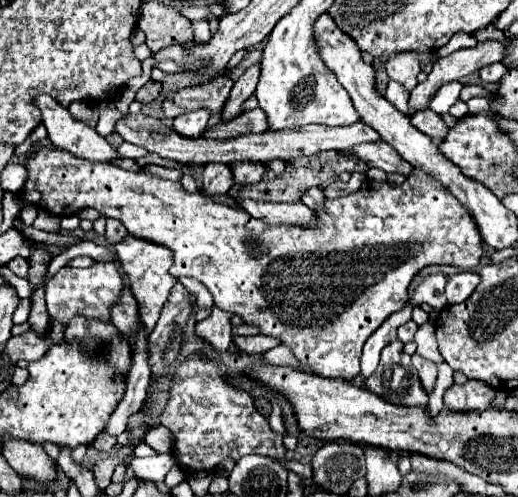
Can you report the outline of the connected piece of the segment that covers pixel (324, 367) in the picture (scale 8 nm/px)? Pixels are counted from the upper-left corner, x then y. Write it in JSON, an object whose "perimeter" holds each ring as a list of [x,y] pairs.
{"perimeter":[[[41,147],[37,149],[37,153],[29,159],[27,163],[27,169],[29,169],[29,177],[25,181],[25,187],[23,187],[23,197],[37,205],[37,207],[43,207],[47,209],[49,213],[53,215],[73,215],[85,207],[93,207],[97,209],[99,213],[103,213],[105,217],[113,217],[113,219],[119,219],[127,231],[135,237],[141,237],[141,239],[147,239],[147,241],[163,241],[165,247],[171,247],[173,253],[175,253],[175,259],[173,259],[173,265],[169,269],[169,273],[175,277],[175,279],[181,279],[181,277],[191,277],[191,279],[197,279],[201,281],[209,293],[213,295],[213,301],[215,301],[215,307],[223,309],[223,311],[229,311],[229,313],[235,313],[243,319],[243,323],[247,325],[253,325],[261,331],[261,335],[271,335],[275,339],[279,339],[283,345],[287,345],[291,349],[291,353],[295,355],[295,359],[299,361],[299,369],[307,371],[307,373],[315,373],[319,377],[329,377],[329,379],[343,379],[343,381],[353,381],[357,375],[359,375],[359,357],[361,357],[361,349],[363,349],[363,343],[367,341],[367,337],[391,315],[395,313],[397,309],[401,309],[405,305],[405,301],[409,299],[407,295],[407,287],[413,279],[413,275],[423,269],[425,265],[431,265],[431,263],[451,263],[451,265],[457,265],[461,269],[473,269],[477,263],[479,263],[479,257],[483,253],[481,249],[481,235],[479,235],[479,229],[477,225],[473,223],[473,219],[469,217],[469,213],[459,205],[459,201],[455,201],[455,197],[449,195],[447,189],[443,189],[435,179],[431,179],[429,175],[425,175],[423,171],[415,169],[413,175],[409,175],[409,179],[405,179],[405,183],[401,185],[391,185],[391,183],[379,183],[379,181],[365,181],[361,185],[359,191],[347,195],[347,197],[341,197],[341,199],[327,199],[325,203],[325,211],[319,211],[317,217],[319,217],[319,225],[315,229],[305,229],[305,227],[285,227],[285,225],[265,225],[261,223],[259,219],[251,217],[247,211],[243,209],[231,209],[229,205],[225,203],[217,203],[215,199],[211,197],[203,197],[199,193],[195,195],[189,195],[183,191],[181,183],[171,183],[171,181],[165,181],[165,179],[159,179],[155,175],[141,175],[141,173],[133,173],[133,171],[125,171],[125,169],[119,169],[115,165],[109,165],[109,163],[93,163],[93,161],[85,161],[85,159],[79,159],[75,155],[71,155],[69,151],[63,151],[63,149],[53,149],[53,147]]]}

